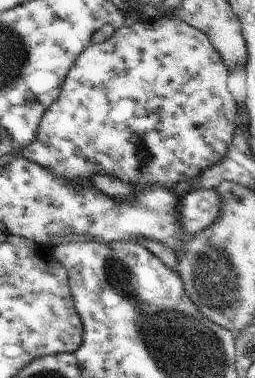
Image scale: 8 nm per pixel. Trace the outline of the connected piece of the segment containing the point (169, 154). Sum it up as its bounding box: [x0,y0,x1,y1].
[21,16,238,190]

